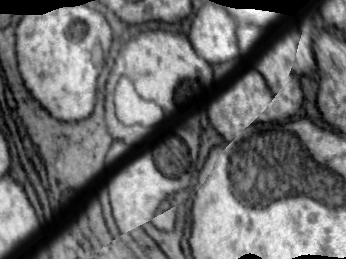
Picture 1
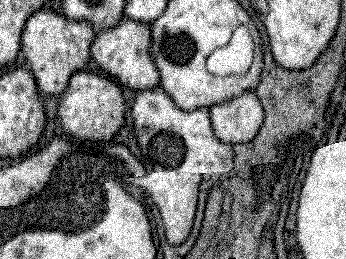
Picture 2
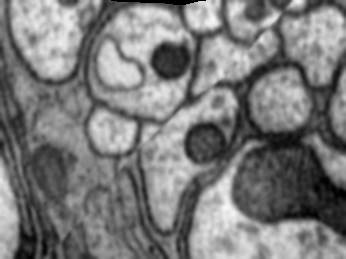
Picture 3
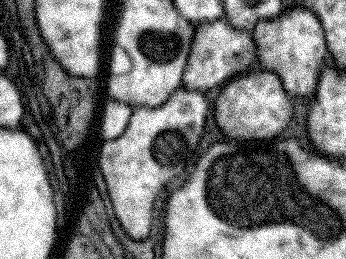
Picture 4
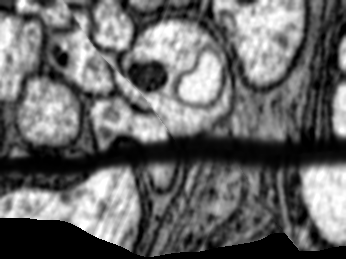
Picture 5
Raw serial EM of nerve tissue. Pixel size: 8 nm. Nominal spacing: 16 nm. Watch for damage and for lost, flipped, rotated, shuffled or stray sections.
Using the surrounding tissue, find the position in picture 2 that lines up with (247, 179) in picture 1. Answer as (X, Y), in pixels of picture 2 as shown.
(85, 204)

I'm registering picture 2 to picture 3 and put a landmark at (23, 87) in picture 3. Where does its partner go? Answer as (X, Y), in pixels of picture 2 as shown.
(326, 74)

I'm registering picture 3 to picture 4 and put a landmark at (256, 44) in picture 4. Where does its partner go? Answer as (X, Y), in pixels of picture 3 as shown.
(280, 37)

